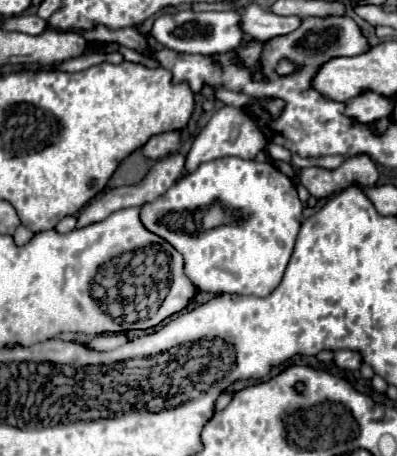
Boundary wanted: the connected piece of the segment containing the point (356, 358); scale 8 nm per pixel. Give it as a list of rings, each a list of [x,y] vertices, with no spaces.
[[[337,350],[333,360],[335,360],[335,364],[337,364],[339,368],[343,368],[343,370],[359,370],[359,366],[361,366],[361,362],[363,362],[361,354],[355,352],[355,350]]]

